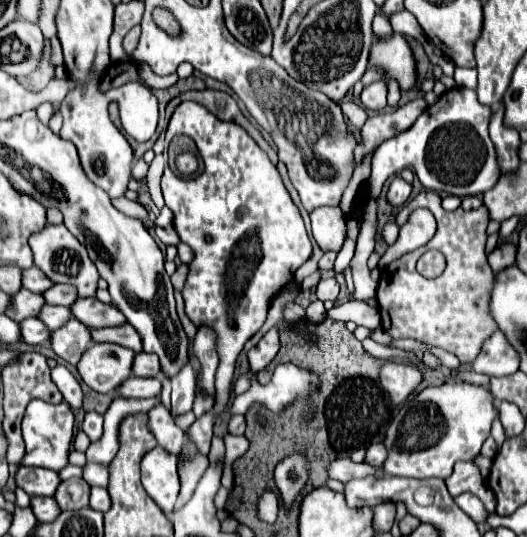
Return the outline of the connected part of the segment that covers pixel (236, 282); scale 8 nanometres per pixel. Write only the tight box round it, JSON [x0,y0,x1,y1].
[162,101,312,455]

